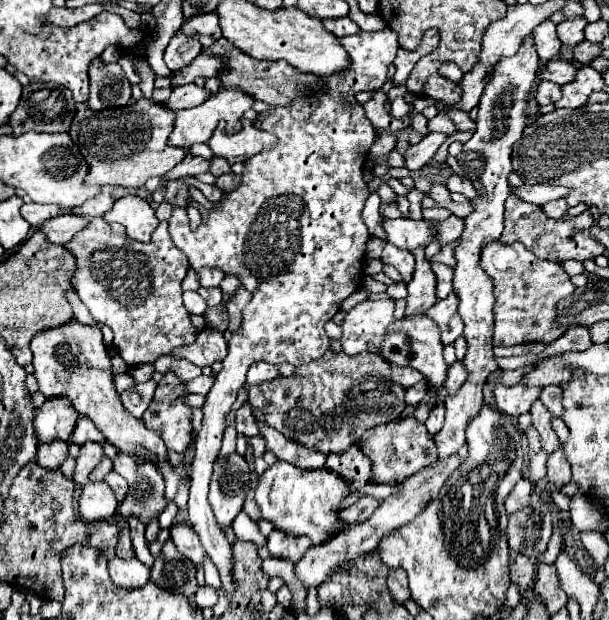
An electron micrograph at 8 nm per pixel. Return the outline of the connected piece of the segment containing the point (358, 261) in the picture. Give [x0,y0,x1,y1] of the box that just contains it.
[170,28,398,598]

